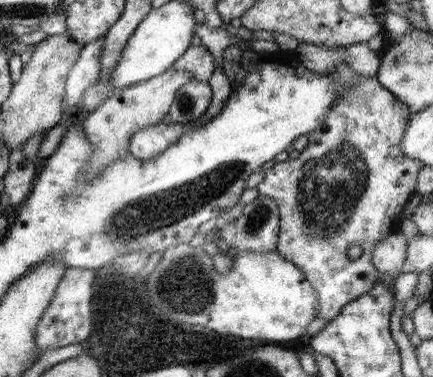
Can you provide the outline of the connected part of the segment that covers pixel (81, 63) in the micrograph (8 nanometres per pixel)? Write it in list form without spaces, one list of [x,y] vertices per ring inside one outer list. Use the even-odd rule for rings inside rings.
[[[99,38],[93,42],[82,45],[76,64],[67,75],[65,95],[67,106],[65,114],[71,113],[73,117],[78,115],[77,105],[83,94],[99,80],[102,75],[101,56],[104,50],[106,38]]]

